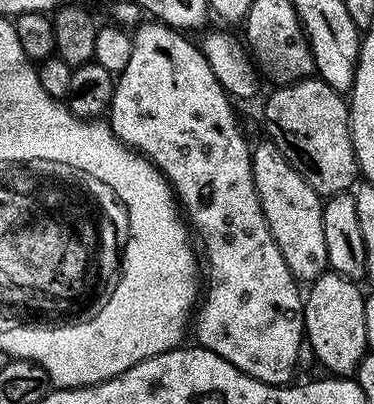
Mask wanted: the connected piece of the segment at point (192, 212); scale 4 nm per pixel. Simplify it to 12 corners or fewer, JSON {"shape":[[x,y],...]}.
{"shape":[[135,26],[110,128],[204,228],[197,342],[274,385],[306,341],[233,102]]}

